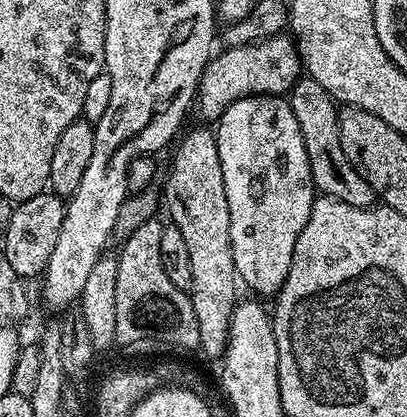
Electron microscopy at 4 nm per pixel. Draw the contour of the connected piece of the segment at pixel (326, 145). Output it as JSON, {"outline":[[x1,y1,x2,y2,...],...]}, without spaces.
{"outline":[[301,77,297,79,286,98,294,113,294,121,298,121,298,129,302,133,302,145,306,145,306,157,310,161,310,177,312,185,320,195,329,195,332,199,346,201,346,205,370,207,377,202,374,189,366,185,366,181,346,161,346,153,342,153,342,137,338,137,338,104,335,99,318,85,318,81]]}

